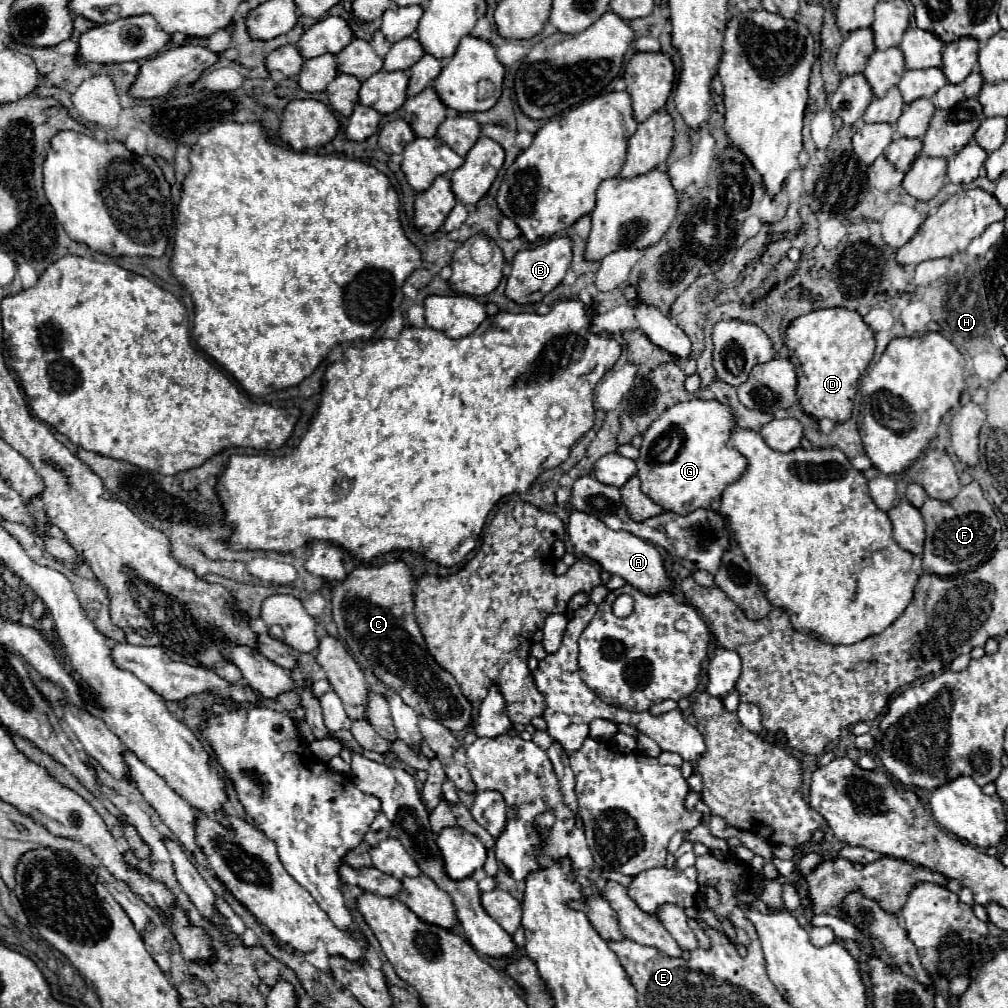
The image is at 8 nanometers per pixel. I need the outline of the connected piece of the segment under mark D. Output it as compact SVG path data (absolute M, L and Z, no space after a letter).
M845 307L819 309L791 321L785 345L789 347L791 361L797 369L797 397L803 411L815 419L831 419L843 423L851 417L853 399L859 387L859 377L867 369L875 351L873 331L865 325L857 311Z

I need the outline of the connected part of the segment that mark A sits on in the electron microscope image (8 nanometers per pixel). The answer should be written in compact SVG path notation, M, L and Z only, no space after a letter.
M581 511L571 513L567 533L569 533L569 539L575 547L575 551L597 561L605 571L623 577L627 583L637 587L641 593L659 595L663 591L673 589L671 579L667 577L665 565L663 565L663 557L653 543L643 541L641 537L627 533L627 531L613 531L601 519L587 515L587 513L581 513Z

